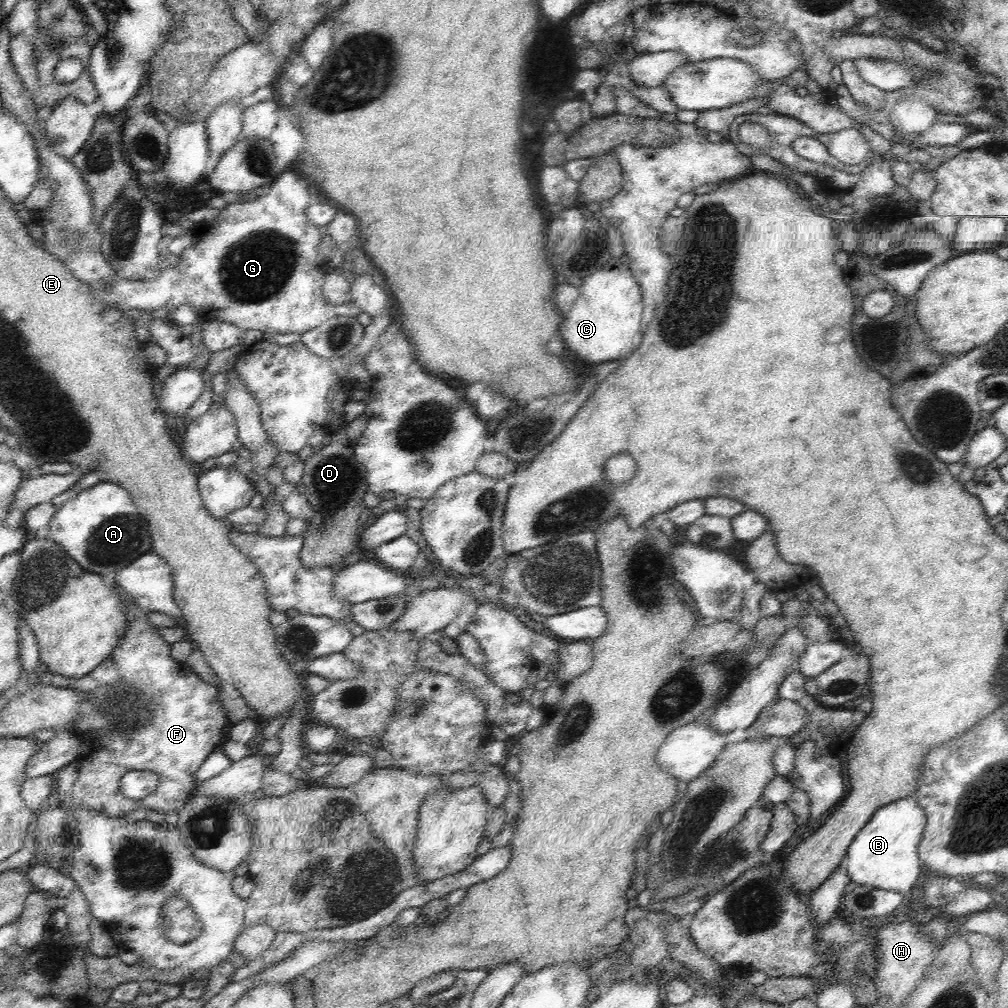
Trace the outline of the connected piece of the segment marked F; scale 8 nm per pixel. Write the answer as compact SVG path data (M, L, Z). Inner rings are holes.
M125 592L122 593L122 599L126 601L126 617L128 617L128 628L125 636L120 640L120 643L116 645L116 648L106 656L104 662L100 662L92 672L88 673L82 678L71 679L68 687L80 693L80 706L78 706L78 724L72 731L78 739L80 739L79 755L76 760L78 761L78 778L76 782L72 784L72 788L68 790L68 801L72 801L77 807L88 809L90 812L100 812L102 815L122 817L124 814L132 812L139 808L144 810L156 810L160 813L172 813L179 812L179 809L186 802L186 799L190 797L190 794L196 789L198 782L195 779L195 772L199 766L206 760L206 757L212 750L218 748L226 741L226 736L231 731L232 722L227 717L227 713L224 712L220 701L218 700L217 687L213 684L204 682L200 677L191 675L187 665L180 662L176 662L171 657L171 644L164 641L164 638L160 635L160 632L156 629L156 626L152 625L149 621L147 613L144 612L139 606L133 602L130 596L127 596ZM133 770L145 770L154 771L159 775L159 783L154 792L147 794L143 799L129 799L123 795L120 790L121 778L130 771Z

